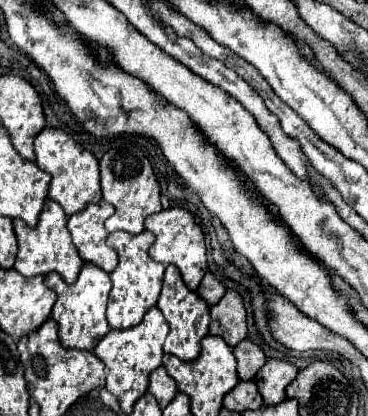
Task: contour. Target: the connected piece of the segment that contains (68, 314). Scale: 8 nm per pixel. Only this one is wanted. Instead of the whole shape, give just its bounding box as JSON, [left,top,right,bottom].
[45,262,111,350]

